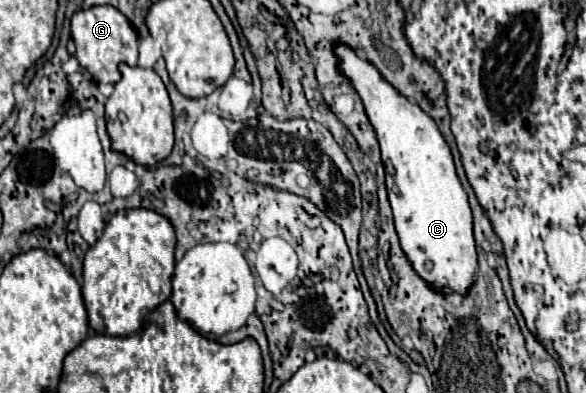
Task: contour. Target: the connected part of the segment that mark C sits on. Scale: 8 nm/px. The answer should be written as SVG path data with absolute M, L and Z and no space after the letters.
M337 45L335 55L339 57L339 67L345 77L353 83L357 93L363 99L367 117L371 125L375 127L379 145L381 145L381 157L385 165L391 165L395 173L387 173L387 191L389 201L393 207L395 217L395 229L401 239L401 249L413 263L413 269L437 291L443 291L445 295L457 293L465 295L467 289L473 285L473 275L477 267L477 251L475 251L475 239L473 239L473 219L471 219L471 207L467 201L467 193L461 187L461 181L455 173L453 155L449 151L449 145L445 143L443 135L437 131L435 121L415 103L411 103L407 97L403 97L395 87L391 87L379 71L363 57L359 57L353 49L347 45Z

